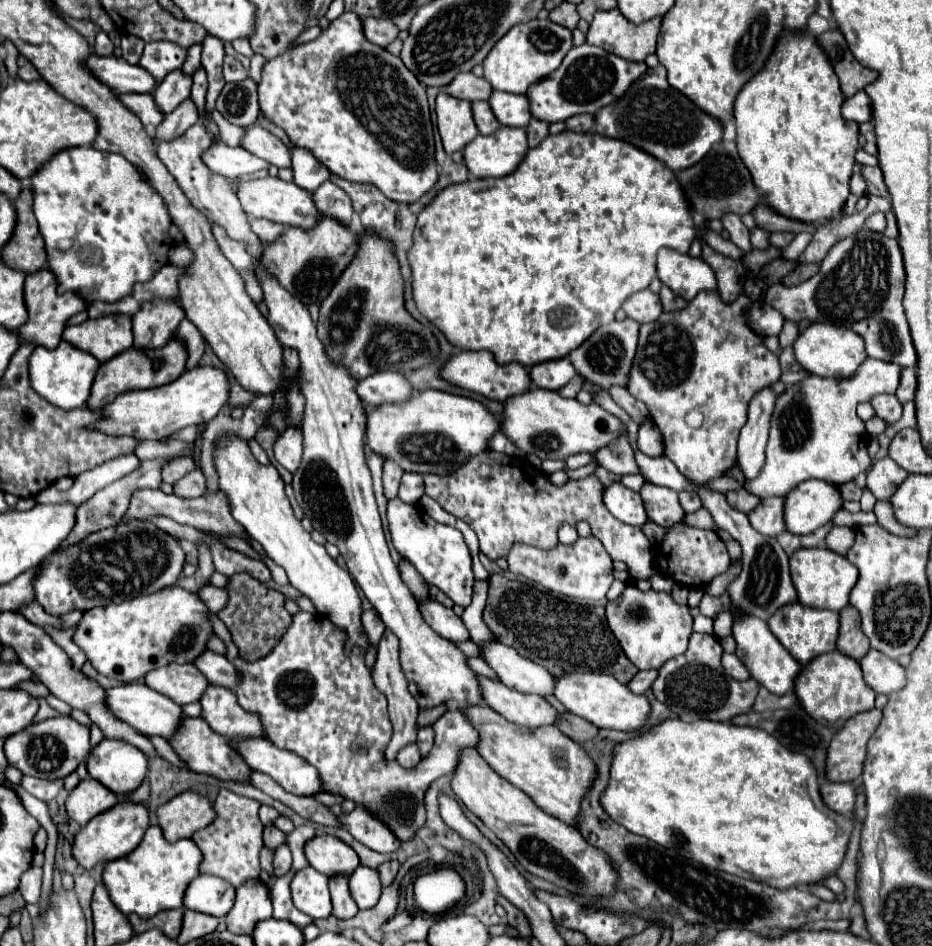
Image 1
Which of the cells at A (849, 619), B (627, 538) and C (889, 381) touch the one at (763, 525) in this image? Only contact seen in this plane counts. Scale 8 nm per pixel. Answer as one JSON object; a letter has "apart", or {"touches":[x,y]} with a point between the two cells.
{"A":"apart","B":"apart","C":{"touches":[773,495]}}

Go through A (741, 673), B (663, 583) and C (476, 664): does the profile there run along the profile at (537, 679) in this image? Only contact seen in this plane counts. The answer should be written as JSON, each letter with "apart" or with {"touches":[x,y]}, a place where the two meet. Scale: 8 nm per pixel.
{"A":"apart","B":"apart","C":{"touches":[491,668]}}

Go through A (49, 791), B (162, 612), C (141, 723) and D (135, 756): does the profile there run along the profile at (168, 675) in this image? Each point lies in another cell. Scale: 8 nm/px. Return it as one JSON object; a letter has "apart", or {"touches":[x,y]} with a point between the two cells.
{"A":"apart","B":{"touches":[166,665]},"C":{"touches":[163,694]},"D":"apart"}

